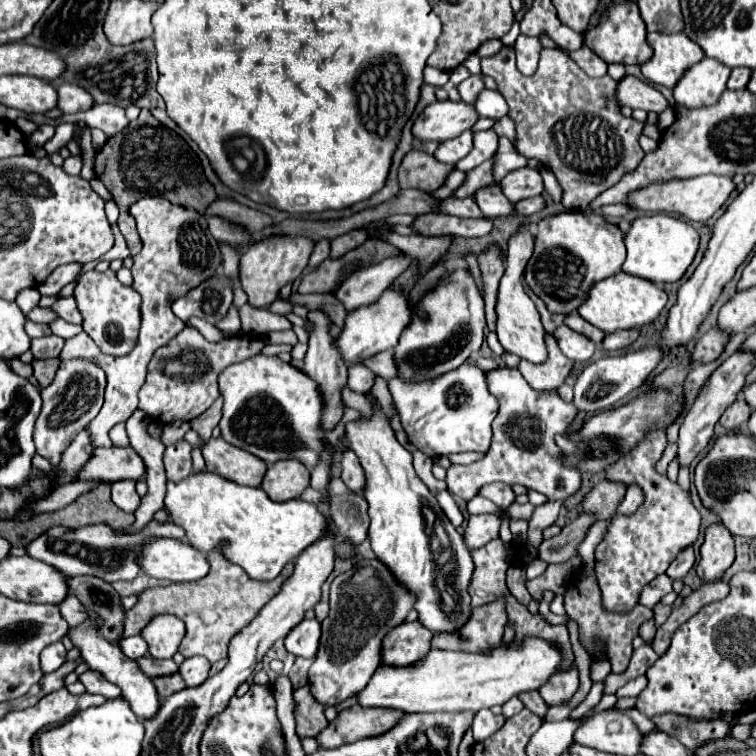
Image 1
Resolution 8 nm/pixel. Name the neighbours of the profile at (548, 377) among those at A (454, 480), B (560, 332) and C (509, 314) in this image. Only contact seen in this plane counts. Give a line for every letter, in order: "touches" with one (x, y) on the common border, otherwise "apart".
A: touches (532, 387)
B: touches (562, 351)
C: touches (546, 358)

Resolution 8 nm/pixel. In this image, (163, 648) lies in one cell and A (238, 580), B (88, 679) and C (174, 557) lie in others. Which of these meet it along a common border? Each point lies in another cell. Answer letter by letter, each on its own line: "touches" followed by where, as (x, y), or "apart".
A: touches (172, 615)
B: apart
C: apart

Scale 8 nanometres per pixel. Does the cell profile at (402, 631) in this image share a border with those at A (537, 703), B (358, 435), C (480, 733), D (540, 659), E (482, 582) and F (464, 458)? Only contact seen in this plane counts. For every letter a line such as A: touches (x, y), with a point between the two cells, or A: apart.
A: apart
B: touches (425, 627)
C: apart
D: touches (406, 665)
E: apart
F: apart

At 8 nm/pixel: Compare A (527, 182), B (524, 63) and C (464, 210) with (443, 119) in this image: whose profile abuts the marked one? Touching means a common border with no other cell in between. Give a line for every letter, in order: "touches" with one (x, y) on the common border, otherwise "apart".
A: apart
B: apart
C: apart

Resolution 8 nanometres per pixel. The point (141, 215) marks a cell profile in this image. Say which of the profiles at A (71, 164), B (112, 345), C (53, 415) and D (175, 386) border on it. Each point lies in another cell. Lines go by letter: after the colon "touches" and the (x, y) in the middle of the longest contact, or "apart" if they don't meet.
A: apart
B: touches (138, 332)
C: touches (105, 380)
D: touches (149, 363)

